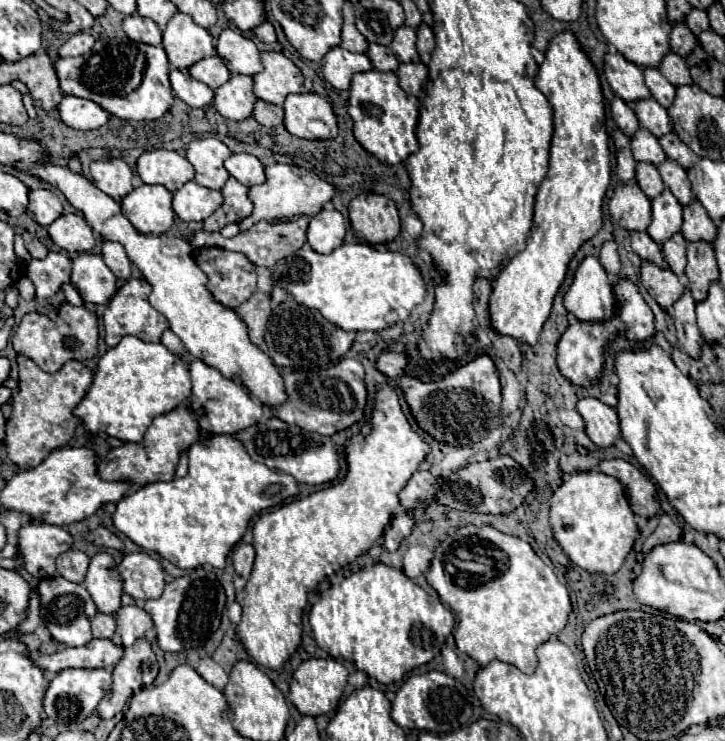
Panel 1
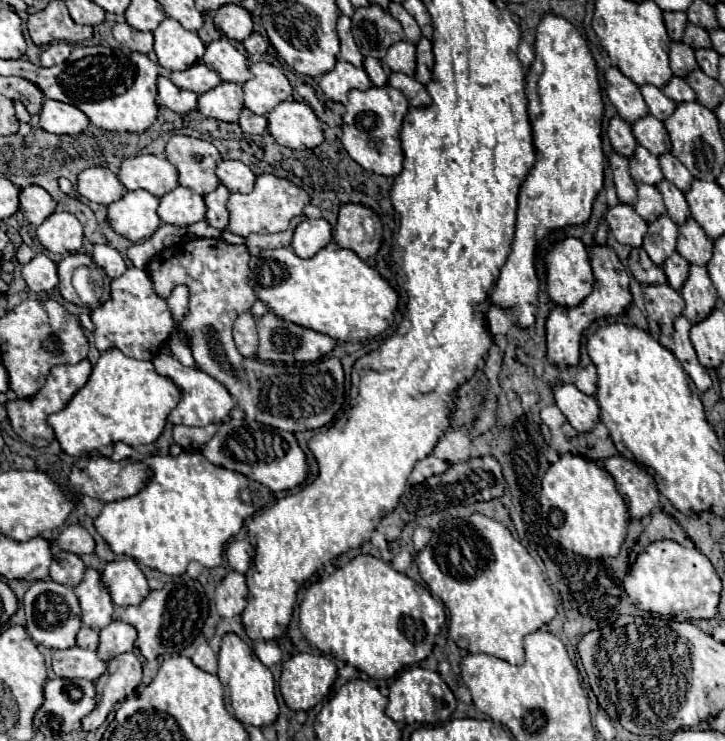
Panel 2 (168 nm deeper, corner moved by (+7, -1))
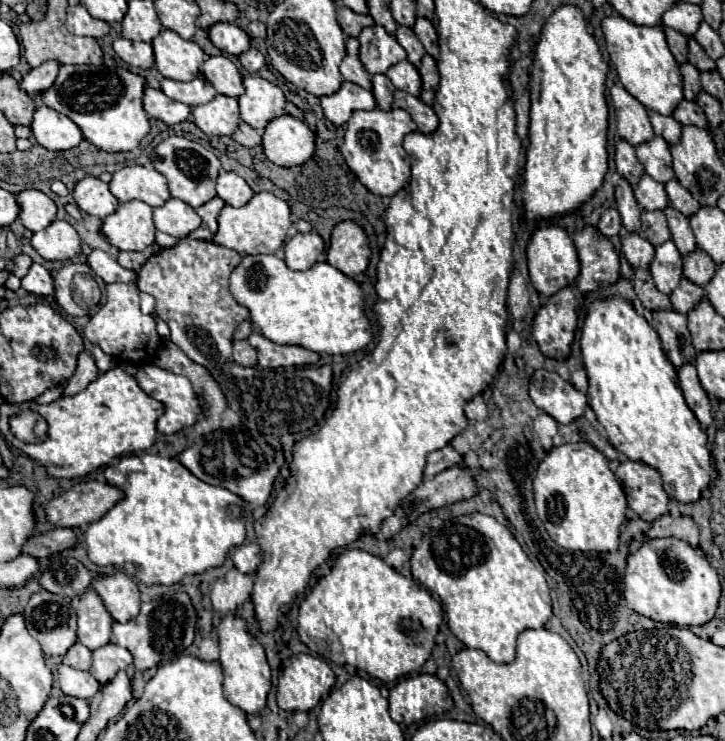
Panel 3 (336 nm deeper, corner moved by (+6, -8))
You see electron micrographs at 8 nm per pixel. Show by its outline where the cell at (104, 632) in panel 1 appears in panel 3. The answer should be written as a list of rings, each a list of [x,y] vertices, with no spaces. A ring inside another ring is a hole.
[[[76,642],[64,656],[62,664],[66,666],[72,666],[72,668],[78,668],[78,670],[88,670],[90,668],[90,662],[92,662],[92,652],[82,646],[80,642]]]

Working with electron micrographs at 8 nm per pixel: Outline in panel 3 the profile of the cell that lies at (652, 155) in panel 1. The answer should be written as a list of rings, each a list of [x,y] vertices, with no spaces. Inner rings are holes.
[[[644,174],[638,182],[638,186],[634,188],[634,196],[636,202],[644,208],[644,210],[666,210],[668,206],[668,198],[666,198],[666,190],[664,184],[654,182],[648,174]]]

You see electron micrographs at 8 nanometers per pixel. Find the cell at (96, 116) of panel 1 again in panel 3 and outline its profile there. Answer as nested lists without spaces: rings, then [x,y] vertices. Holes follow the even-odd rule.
[[[38,104],[30,130],[36,142],[46,150],[70,150],[82,142],[78,126],[44,104]]]

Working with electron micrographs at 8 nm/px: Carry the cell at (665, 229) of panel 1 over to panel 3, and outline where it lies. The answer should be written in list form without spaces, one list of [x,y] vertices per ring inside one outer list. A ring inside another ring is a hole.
[[[672,240],[656,248],[656,258],[650,264],[650,274],[660,292],[670,296],[672,290],[678,288],[682,280],[682,256],[678,254],[678,248]]]

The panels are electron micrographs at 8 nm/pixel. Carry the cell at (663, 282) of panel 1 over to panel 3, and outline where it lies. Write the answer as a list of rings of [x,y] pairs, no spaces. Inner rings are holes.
[[[662,310],[654,314],[654,328],[658,330],[662,350],[674,368],[696,362],[696,350],[692,346],[684,314],[678,314],[674,310]]]

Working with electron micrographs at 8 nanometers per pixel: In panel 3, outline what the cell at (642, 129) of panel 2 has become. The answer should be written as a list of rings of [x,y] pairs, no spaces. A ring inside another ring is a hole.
[[[656,136],[650,142],[638,146],[636,156],[638,156],[640,164],[644,166],[644,172],[648,176],[652,176],[656,182],[666,184],[666,182],[670,182],[674,178],[670,144],[664,138]]]

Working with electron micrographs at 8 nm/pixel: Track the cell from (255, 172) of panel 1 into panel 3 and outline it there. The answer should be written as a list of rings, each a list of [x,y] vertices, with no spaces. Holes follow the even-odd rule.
[[[220,172],[218,176],[218,182],[216,182],[216,194],[228,204],[228,206],[234,206],[234,208],[240,208],[244,206],[252,196],[252,188],[246,184],[246,180],[234,172]]]

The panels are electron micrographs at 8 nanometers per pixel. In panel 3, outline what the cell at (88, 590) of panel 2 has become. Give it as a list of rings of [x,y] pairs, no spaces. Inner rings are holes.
[[[90,588],[88,592],[76,596],[72,600],[72,606],[78,614],[78,642],[90,650],[106,646],[110,642],[112,618],[102,606],[98,594],[94,594],[94,590]]]

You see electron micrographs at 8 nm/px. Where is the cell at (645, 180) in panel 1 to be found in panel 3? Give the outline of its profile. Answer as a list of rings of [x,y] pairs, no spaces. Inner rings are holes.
[[[656,210],[656,212],[642,212],[642,236],[652,244],[652,246],[660,246],[666,240],[670,240],[670,230],[666,224],[666,216],[664,212]]]

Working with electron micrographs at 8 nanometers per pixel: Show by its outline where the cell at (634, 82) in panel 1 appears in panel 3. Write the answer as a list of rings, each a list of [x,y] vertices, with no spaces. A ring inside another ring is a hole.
[[[612,86],[610,98],[616,108],[618,134],[622,140],[626,140],[628,144],[636,148],[654,138],[654,130],[652,130],[648,112],[634,96],[630,96],[622,86]]]

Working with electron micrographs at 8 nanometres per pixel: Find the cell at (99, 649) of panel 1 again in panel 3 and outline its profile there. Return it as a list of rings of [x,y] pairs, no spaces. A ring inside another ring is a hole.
[[[60,666],[58,668],[58,684],[66,696],[90,700],[98,690],[100,684],[90,672],[74,670],[70,666]]]

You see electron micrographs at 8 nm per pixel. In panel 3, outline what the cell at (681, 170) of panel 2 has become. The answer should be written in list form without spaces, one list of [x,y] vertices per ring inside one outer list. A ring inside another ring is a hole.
[[[670,180],[670,182],[666,184],[666,192],[668,192],[668,202],[670,202],[670,206],[672,206],[674,210],[682,212],[684,216],[692,216],[692,214],[700,208],[698,202],[694,202],[692,194],[690,194],[686,188],[682,188],[678,180]]]

